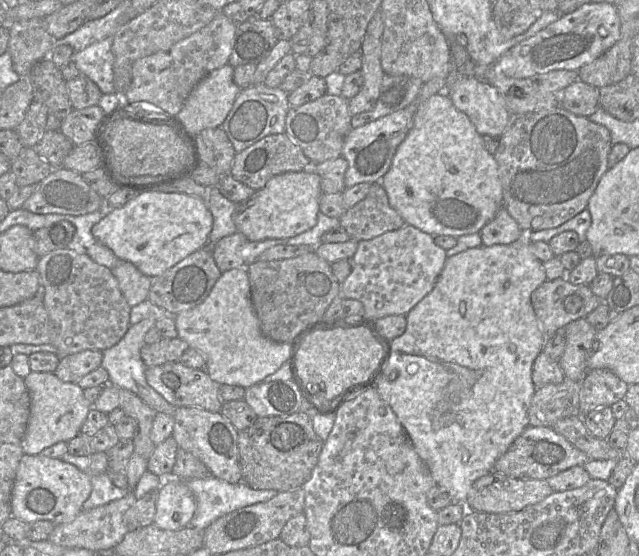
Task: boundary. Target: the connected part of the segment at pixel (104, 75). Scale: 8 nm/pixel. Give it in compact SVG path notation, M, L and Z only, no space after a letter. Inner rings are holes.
M109 36L75 52L70 59L83 76L98 86L102 94L116 93L112 44L113 36Z

